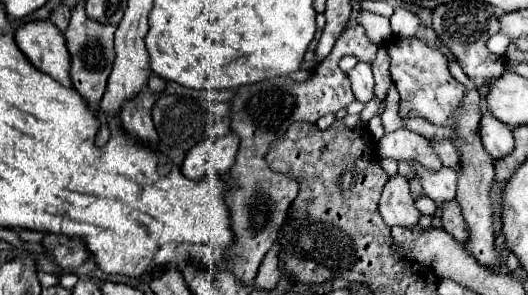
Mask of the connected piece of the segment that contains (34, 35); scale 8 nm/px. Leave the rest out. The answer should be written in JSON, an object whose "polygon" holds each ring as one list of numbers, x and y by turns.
{"polygon":[[30,21,20,25,16,29,16,45,38,71,72,87,66,39,52,21]]}

